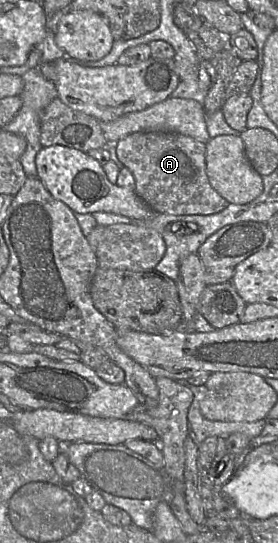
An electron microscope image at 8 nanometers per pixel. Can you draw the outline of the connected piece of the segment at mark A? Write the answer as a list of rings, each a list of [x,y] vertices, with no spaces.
[[[135,132],[116,145],[120,162],[135,178],[135,192],[153,210],[169,215],[212,215],[230,203],[210,184],[206,173],[206,144],[170,132]]]

